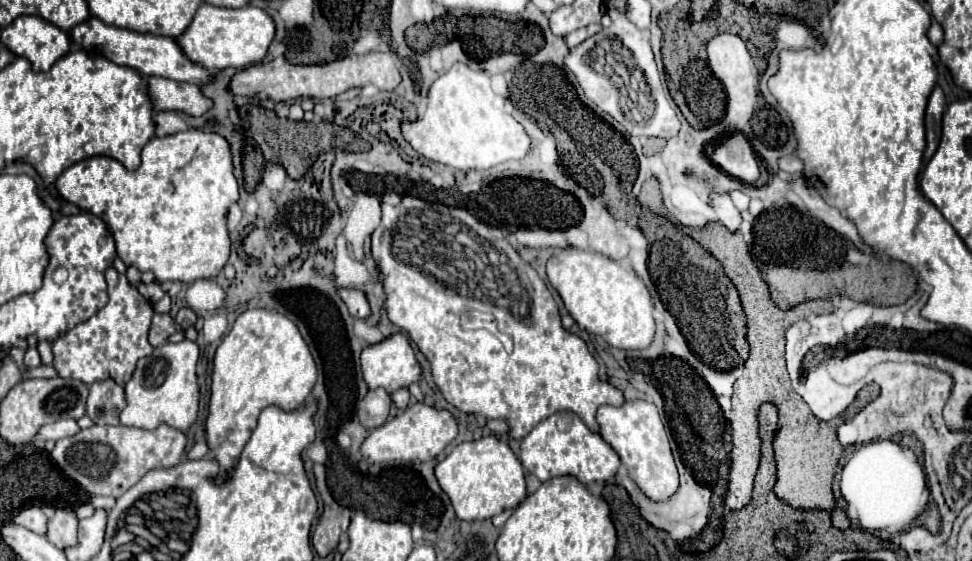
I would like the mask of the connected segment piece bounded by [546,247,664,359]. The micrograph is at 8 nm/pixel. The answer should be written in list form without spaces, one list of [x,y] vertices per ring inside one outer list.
[[[566,247],[548,259],[546,273],[550,285],[560,293],[568,313],[582,331],[600,335],[612,347],[642,349],[634,351],[634,355],[650,355],[648,359],[656,359],[660,353],[664,353],[664,325],[658,321],[654,337],[654,305],[646,285],[642,279],[624,271],[616,261],[592,251]]]

